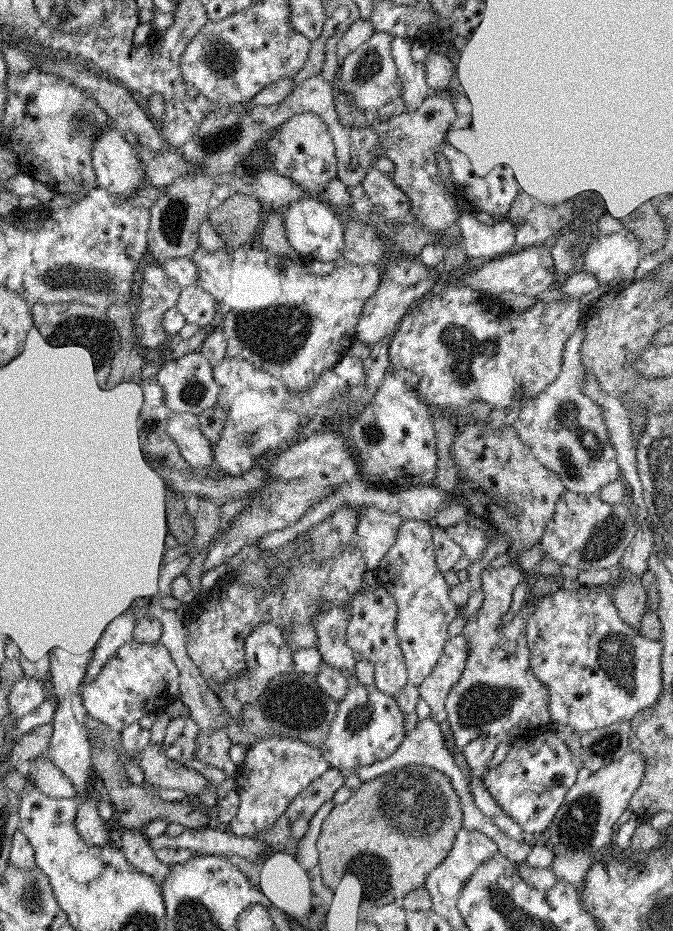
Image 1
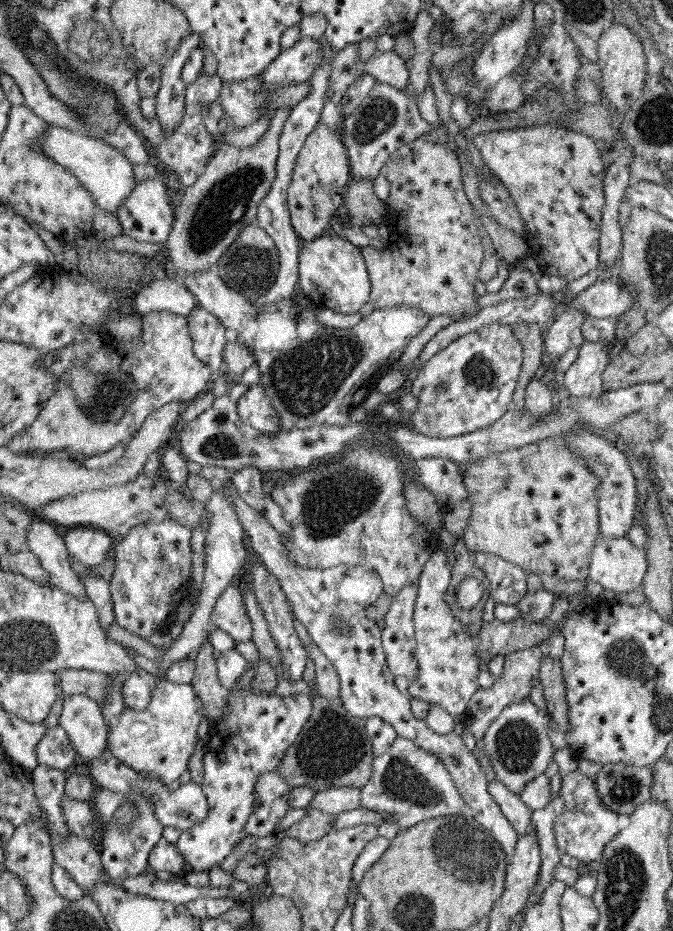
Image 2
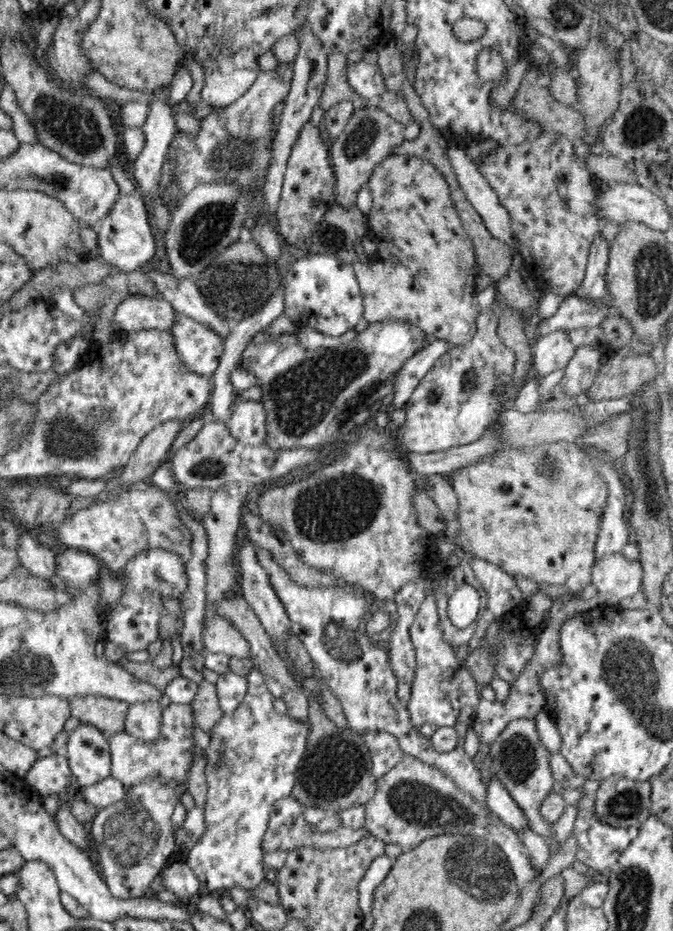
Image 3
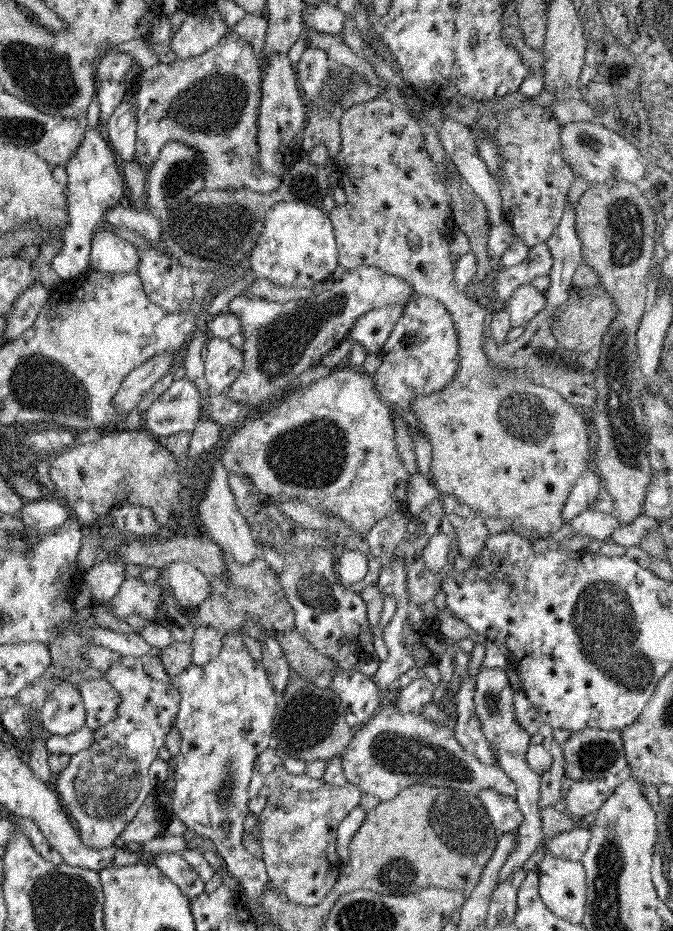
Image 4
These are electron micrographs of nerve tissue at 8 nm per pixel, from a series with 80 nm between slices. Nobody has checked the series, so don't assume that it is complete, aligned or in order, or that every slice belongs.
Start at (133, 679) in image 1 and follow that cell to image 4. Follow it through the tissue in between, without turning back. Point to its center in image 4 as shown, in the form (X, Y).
(102, 702)

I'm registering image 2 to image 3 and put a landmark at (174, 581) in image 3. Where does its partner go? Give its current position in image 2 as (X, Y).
(175, 559)

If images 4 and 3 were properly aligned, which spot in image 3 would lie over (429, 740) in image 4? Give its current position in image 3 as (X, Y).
(453, 792)

